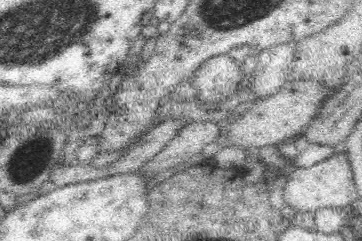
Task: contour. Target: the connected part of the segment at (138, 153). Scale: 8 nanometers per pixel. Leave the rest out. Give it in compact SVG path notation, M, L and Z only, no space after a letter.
M167 118L156 127L153 127L138 141L131 141L129 149L119 157L117 161L105 165L105 167L91 167L91 165L67 165L61 167L63 173L56 173L51 176L54 185L67 186L73 184L73 181L90 182L94 179L111 177L119 174L137 173L139 167L143 167L147 161L151 161L158 153L171 141L179 135L183 129L185 121L175 121Z

